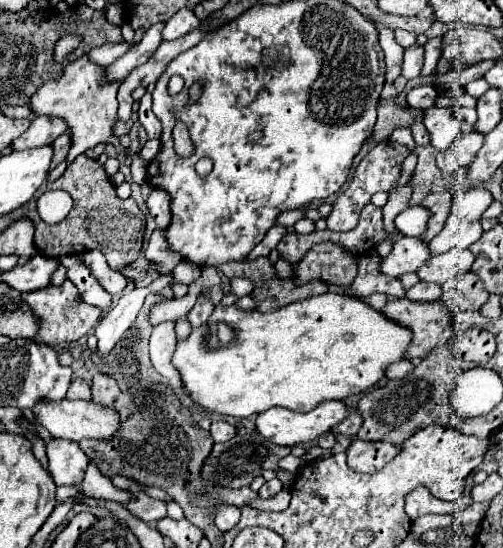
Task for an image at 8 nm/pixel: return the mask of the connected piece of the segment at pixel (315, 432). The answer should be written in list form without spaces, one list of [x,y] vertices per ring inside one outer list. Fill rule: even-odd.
[[[328,401],[328,403],[320,403],[316,409],[308,411],[308,413],[292,413],[288,409],[268,409],[264,413],[258,413],[256,417],[256,431],[272,441],[274,445],[286,445],[286,447],[294,447],[294,445],[302,445],[308,441],[318,439],[322,433],[330,431],[336,423],[340,423],[342,419],[348,417],[352,409],[346,407],[342,401]]]

